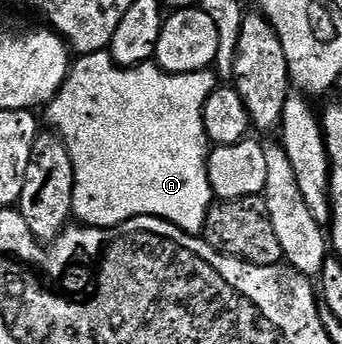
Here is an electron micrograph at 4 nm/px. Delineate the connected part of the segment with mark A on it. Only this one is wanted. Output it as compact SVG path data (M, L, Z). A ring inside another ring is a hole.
M98 54L81 55L71 65L58 95L44 110L72 160L73 217L90 228L117 228L132 218L160 218L185 234L201 235L215 201L206 171L208 139L202 119L206 99L216 89L215 75L210 72L168 74L157 64L143 64L111 68L103 78L98 78L98 60Z

